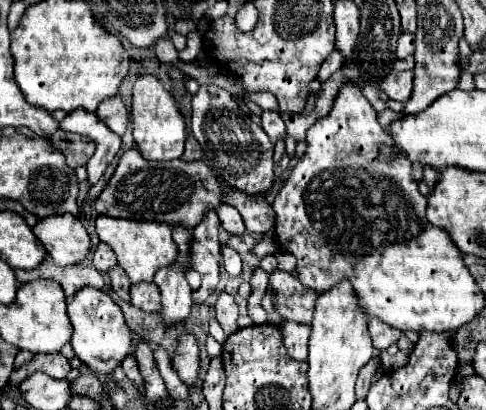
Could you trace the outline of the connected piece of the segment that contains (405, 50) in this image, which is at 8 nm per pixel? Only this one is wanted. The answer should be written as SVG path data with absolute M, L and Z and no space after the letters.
M401 33L399 41L397 41L397 57L405 59L405 57L413 55L413 51L415 51L415 35Z

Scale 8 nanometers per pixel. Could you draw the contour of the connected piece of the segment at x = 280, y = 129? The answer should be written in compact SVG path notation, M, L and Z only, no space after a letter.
M263 111L261 115L261 127L265 129L265 133L271 137L271 141L275 143L277 139L283 139L287 133L285 133L285 125L283 125L283 119L279 113L275 111Z

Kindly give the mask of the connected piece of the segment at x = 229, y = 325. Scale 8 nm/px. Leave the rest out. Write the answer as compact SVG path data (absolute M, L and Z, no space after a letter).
M219 295L217 303L215 303L215 311L217 311L217 321L223 327L223 331L227 335L237 331L237 317L239 317L239 307L235 303L235 299L231 295Z

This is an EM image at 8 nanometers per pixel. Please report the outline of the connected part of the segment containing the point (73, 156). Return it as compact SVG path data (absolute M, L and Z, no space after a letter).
M57 129L49 141L67 157L67 165L71 169L85 167L91 155L95 153L95 141L77 133L67 133L63 129Z

